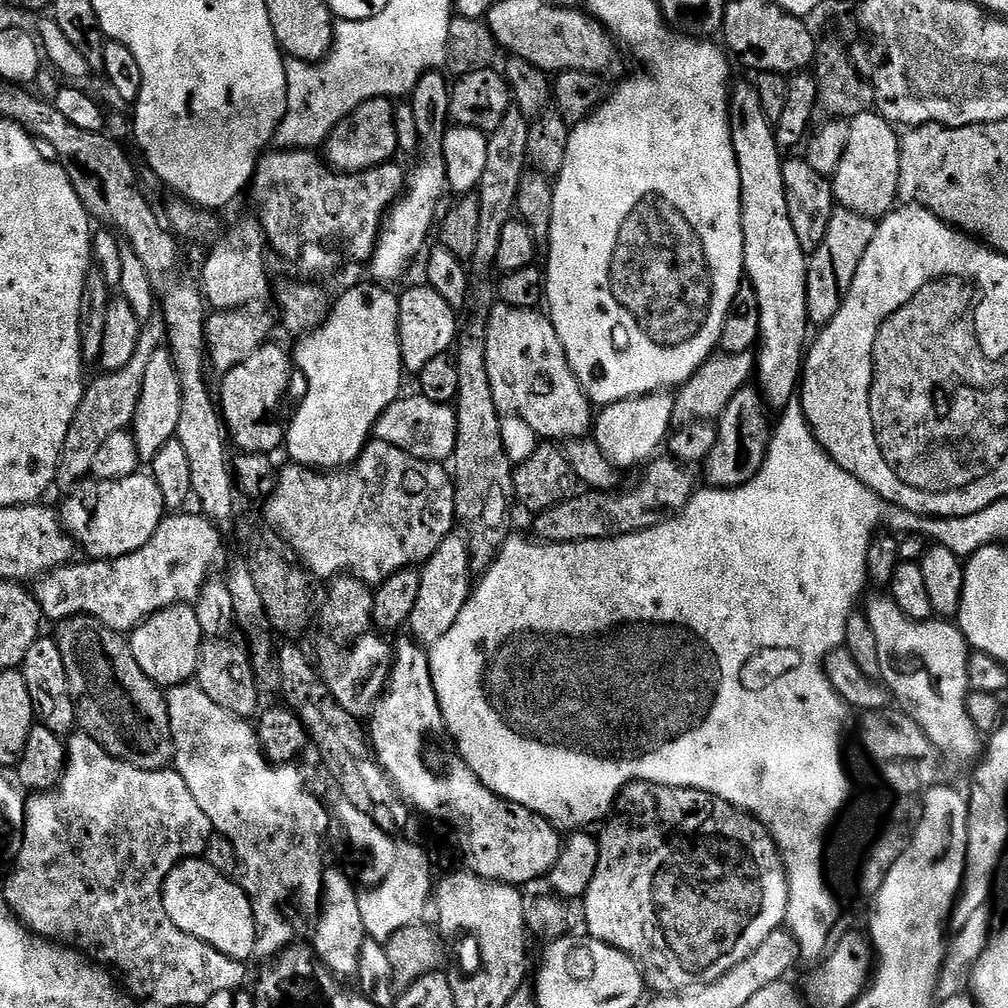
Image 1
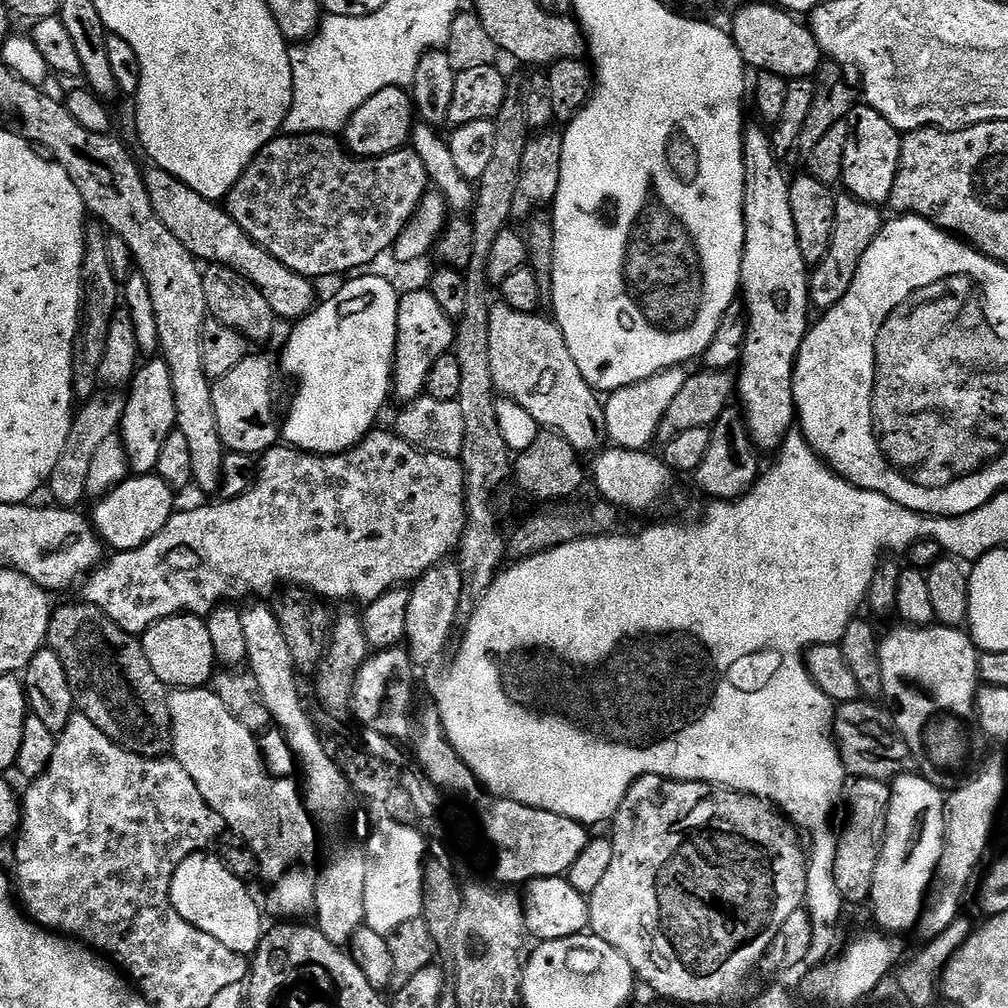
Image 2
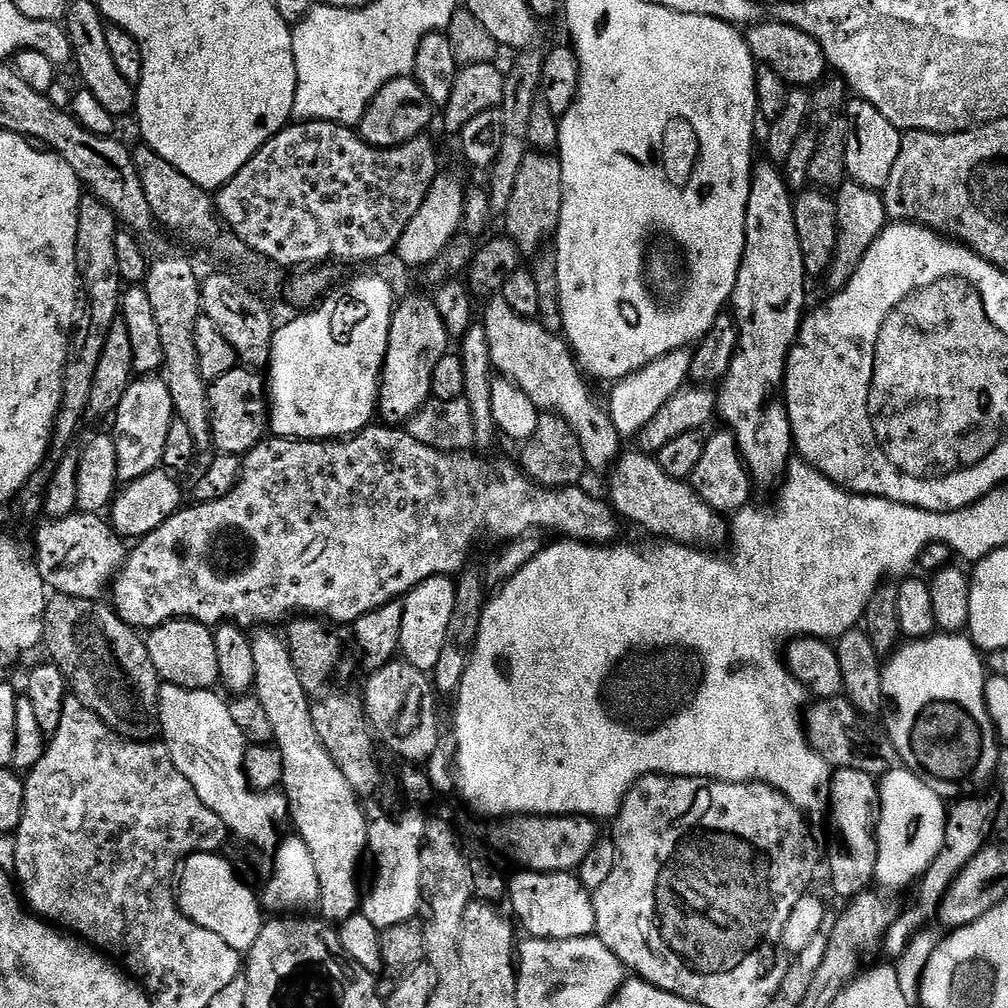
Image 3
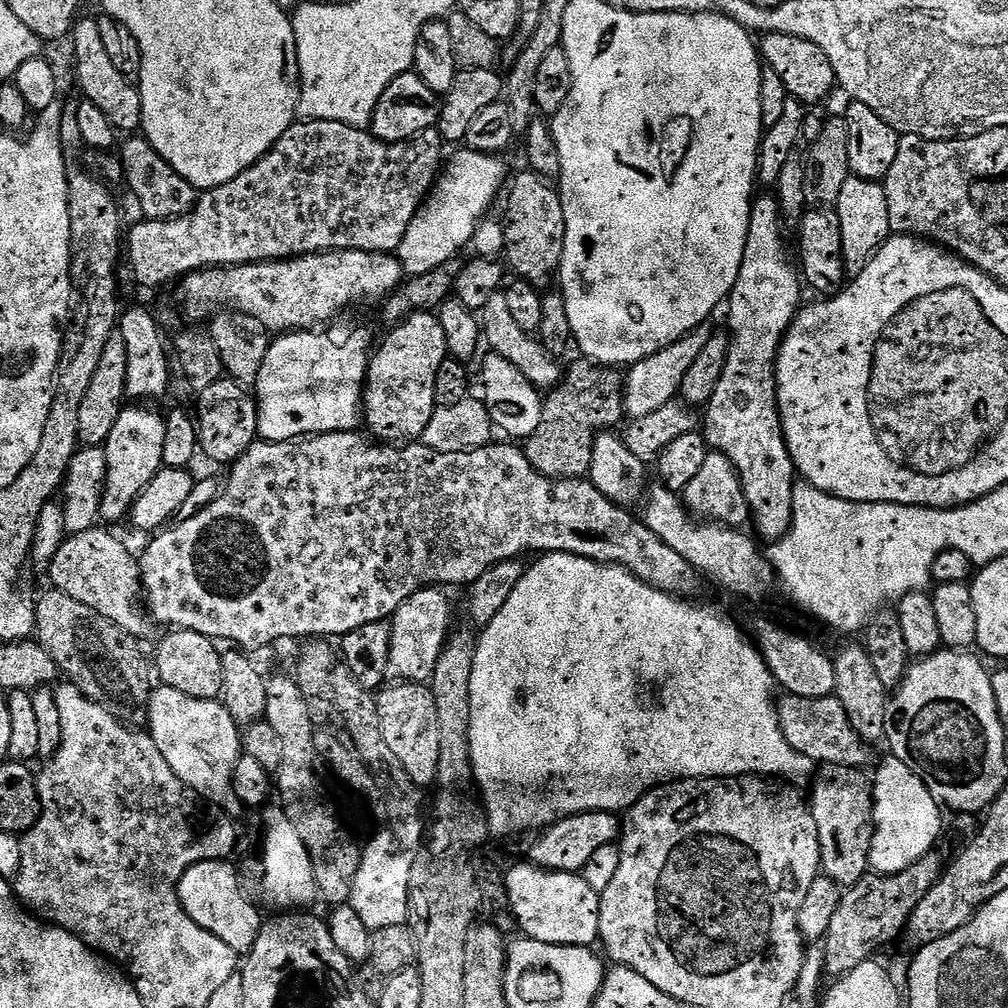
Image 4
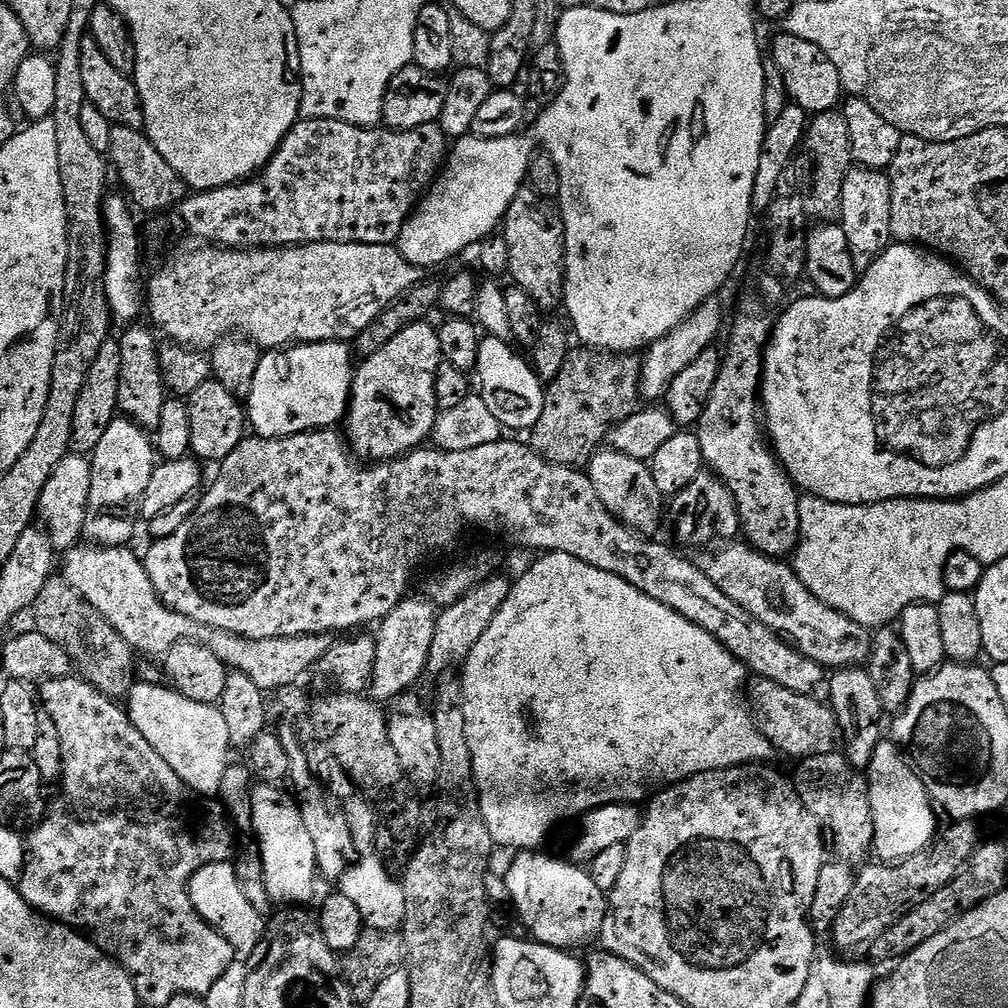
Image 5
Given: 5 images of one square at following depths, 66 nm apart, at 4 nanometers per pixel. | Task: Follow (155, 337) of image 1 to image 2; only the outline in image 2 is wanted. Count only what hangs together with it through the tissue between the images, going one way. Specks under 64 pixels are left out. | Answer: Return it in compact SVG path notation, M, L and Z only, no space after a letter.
M108 390L103 394L97 394L79 405L72 418L70 438L66 438L66 450L62 450L55 457L56 465L48 476L48 492L61 508L75 509L80 506L76 504L86 500L86 477L90 474L90 462L94 462L94 453L98 446L102 446L102 442L106 442L106 438L117 435L124 417L125 397L116 390Z

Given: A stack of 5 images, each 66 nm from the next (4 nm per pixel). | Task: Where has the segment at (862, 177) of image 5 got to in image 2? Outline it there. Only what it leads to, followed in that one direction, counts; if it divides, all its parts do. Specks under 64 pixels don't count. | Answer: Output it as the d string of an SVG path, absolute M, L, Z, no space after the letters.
M840 194L836 196L834 210L834 234L830 242L830 250L822 262L811 269L808 286L813 297L825 300L831 306L846 298L846 290L854 282L854 274L858 274L858 266L862 262L862 254L870 250L870 242L880 233L882 219L881 209L874 204L855 200L853 196Z

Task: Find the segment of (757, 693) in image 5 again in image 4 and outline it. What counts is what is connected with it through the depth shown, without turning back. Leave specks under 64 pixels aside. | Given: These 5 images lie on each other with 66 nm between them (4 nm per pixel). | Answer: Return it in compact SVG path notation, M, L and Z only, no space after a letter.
M835 694L826 698L802 698L781 695L778 700L780 729L788 745L805 761L817 760L820 764L844 764L845 769L857 770L868 764L869 745L850 726L842 702Z

